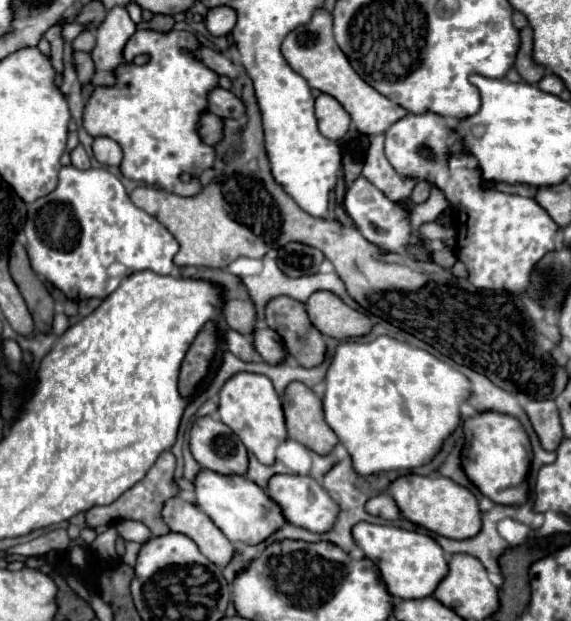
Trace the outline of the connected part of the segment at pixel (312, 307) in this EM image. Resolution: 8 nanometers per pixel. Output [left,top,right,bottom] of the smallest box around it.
[306,291,372,339]

